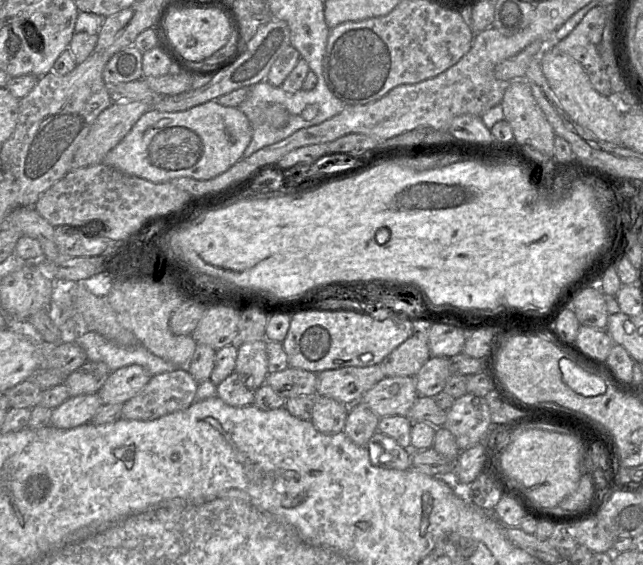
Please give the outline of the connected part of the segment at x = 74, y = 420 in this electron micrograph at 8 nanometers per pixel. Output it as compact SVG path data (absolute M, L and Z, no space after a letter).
M97 393L70 397L52 410L51 426L72 429L89 423L102 405Z

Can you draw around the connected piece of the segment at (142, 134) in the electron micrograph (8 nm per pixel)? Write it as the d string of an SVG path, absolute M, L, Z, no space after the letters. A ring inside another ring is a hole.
M216 100L178 112L161 112L150 107L123 140L106 154L102 163L153 183L169 182L180 177L207 180L238 162L251 139L252 126L247 116L239 108L222 106Z

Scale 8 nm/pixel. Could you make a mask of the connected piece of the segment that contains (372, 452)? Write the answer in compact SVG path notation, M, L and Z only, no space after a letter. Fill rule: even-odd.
M377 431L367 444L371 463L384 469L411 468L411 450L400 446L393 438Z

